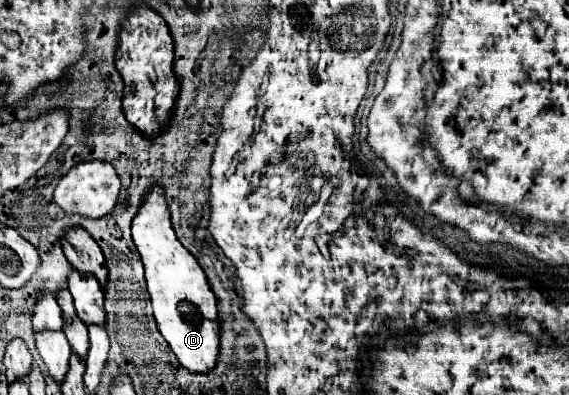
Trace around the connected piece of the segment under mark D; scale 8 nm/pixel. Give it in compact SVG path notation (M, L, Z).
M154 186L144 196L144 204L132 222L132 238L146 268L148 294L160 334L186 370L212 372L220 356L218 300L198 260L178 242L160 186Z

